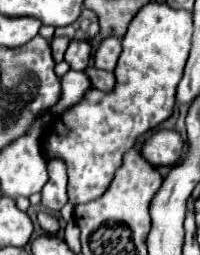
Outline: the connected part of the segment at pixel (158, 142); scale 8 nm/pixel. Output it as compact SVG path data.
M158 130L146 138L142 156L154 166L172 166L184 154L184 140L176 130Z

